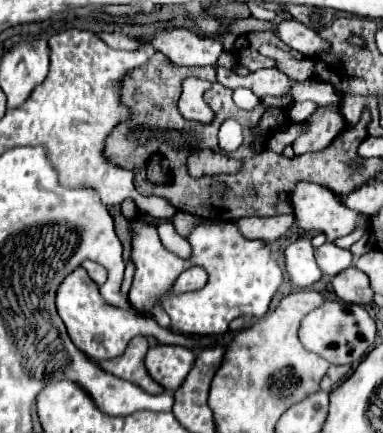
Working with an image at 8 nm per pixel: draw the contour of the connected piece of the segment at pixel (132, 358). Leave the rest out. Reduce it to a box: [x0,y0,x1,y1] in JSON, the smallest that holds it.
[98,337,166,395]

